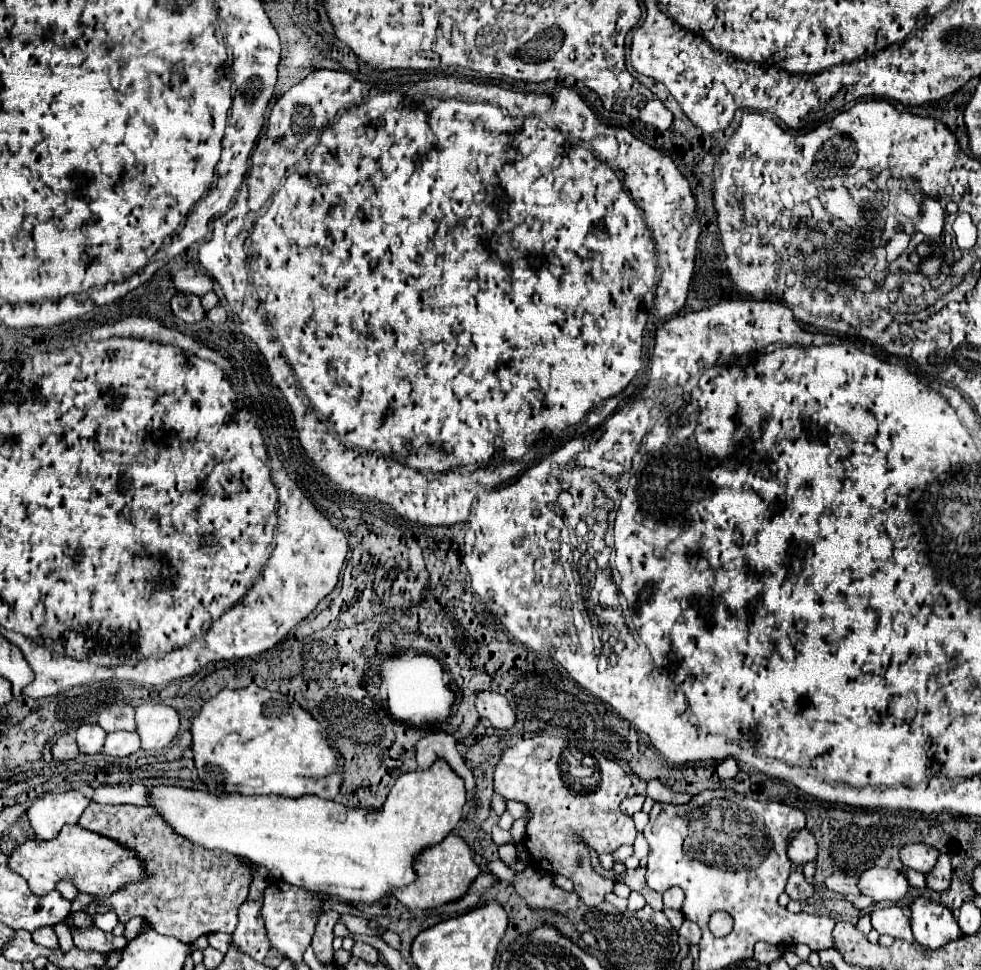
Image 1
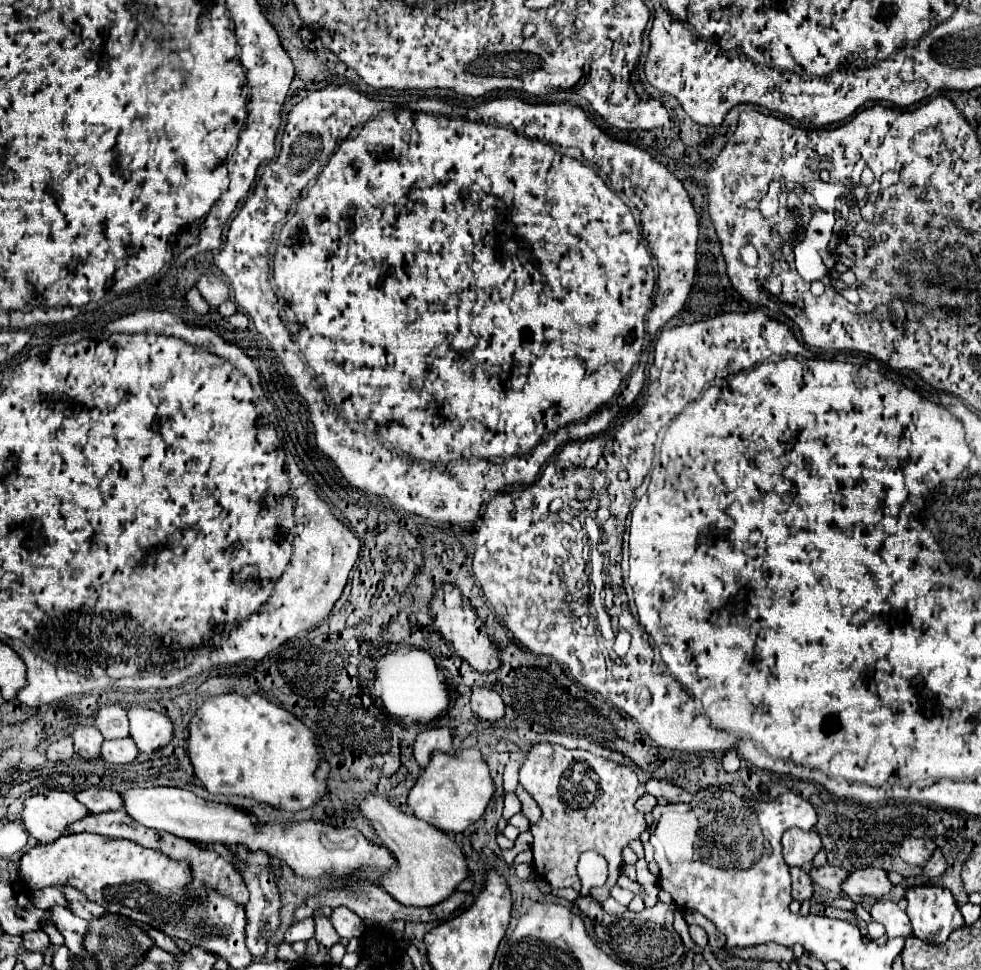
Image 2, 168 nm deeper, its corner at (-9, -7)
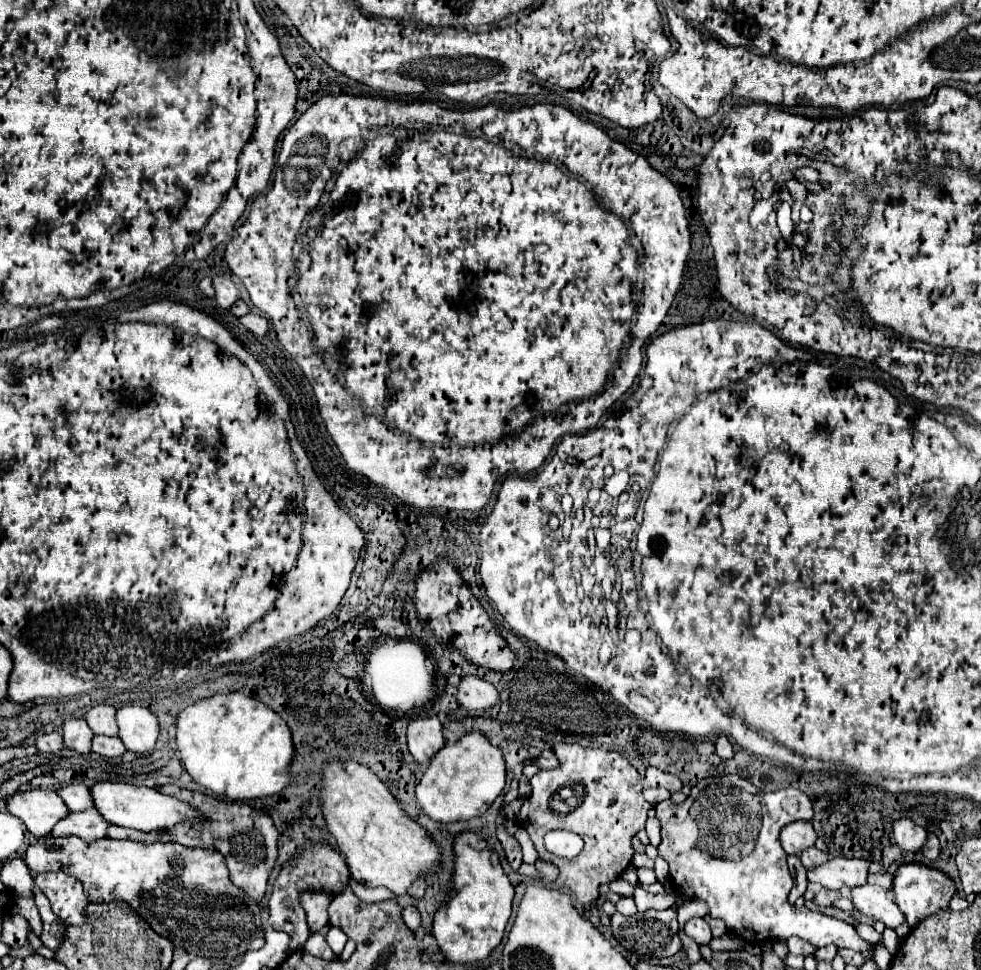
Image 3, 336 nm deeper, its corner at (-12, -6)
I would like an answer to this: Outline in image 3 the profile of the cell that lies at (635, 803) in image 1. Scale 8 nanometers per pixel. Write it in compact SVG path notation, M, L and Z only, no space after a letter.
M643 789L643 797L645 797L645 801L647 801L647 803L657 805L657 803L661 803L661 801L669 799L669 797L671 797L671 793L669 793L667 789Z

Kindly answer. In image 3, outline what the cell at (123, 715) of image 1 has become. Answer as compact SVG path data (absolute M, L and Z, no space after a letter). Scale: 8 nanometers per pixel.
M107 703L95 705L95 707L87 709L87 713L83 717L95 735L117 735L115 707L113 705L107 705Z

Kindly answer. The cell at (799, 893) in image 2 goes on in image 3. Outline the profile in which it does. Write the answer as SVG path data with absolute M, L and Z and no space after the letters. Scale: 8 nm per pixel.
M789 855L787 863L789 863L789 871L793 875L793 881L795 881L793 889L789 893L789 903L795 903L795 899L801 897L805 893L805 889L807 889L807 883L809 883L807 881L807 869L801 865L799 857L795 857L795 855Z

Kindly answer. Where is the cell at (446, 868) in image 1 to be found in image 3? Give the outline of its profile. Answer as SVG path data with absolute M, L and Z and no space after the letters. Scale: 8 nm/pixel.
M333 759L325 763L323 767L323 785L321 785L321 813L327 823L327 829L337 843L339 853L345 855L345 863L349 867L351 877L365 885L365 887L387 887L395 895L407 893L409 885L423 873L431 869L431 865L437 863L441 857L439 845L433 843L433 839L427 835L427 831L411 821L403 809L399 809L397 799L389 791L389 787L365 765L359 765L355 761L339 761Z

